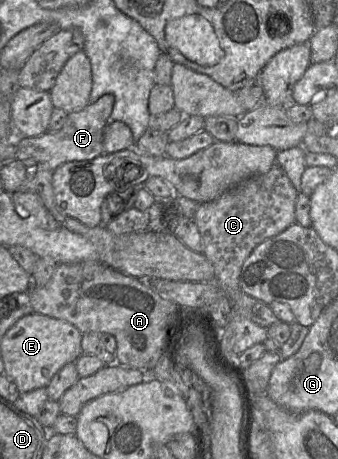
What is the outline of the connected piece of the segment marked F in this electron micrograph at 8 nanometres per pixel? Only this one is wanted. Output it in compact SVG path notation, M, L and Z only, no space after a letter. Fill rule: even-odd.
M105 94L96 102L89 103L78 112L68 114L67 120L57 132L45 132L37 137L16 137L16 159L34 159L47 164L49 169L55 170L66 162L91 160L103 154L103 138L114 105L114 96Z

